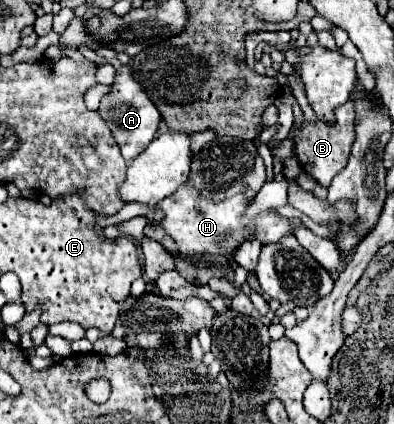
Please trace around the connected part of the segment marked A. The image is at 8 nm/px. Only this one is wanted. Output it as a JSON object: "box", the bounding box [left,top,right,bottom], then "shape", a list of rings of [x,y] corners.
{"box":[99,66,161,162],"shape":[[[121,66],[117,70],[113,90],[107,96],[103,96],[101,106],[99,106],[99,114],[103,116],[103,120],[111,128],[113,138],[117,140],[121,154],[125,156],[127,162],[137,158],[149,146],[149,142],[157,136],[159,124],[161,124],[161,114],[155,110],[155,106],[151,104],[147,94],[141,90],[141,86],[131,78],[129,66]]]}

